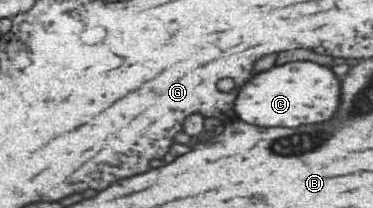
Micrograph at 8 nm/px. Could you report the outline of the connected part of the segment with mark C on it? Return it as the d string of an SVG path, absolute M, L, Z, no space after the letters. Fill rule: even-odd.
M293 62L293 64L273 66L269 70L253 74L239 88L237 100L233 100L233 110L235 110L235 116L239 120L243 120L247 124L253 124L253 126L295 128L295 126L301 126L301 124L313 124L313 122L327 120L335 112L337 104L339 104L339 80L335 78L335 74L329 68L319 66L315 62Z

